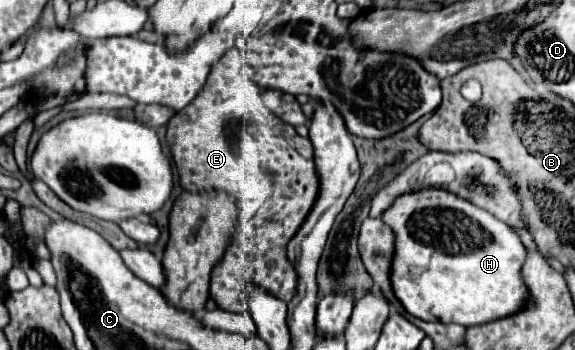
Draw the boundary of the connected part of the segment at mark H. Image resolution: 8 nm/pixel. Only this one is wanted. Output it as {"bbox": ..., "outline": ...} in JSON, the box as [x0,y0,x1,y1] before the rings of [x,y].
{"bbox":[382,191,532,327],"outline":[[[418,191],[402,195],[382,215],[396,233],[396,255],[392,271],[392,287],[406,311],[422,321],[458,323],[464,327],[492,323],[520,313],[532,301],[530,289],[522,277],[522,263],[526,261],[526,249],[520,235],[498,221],[492,213],[472,205],[466,199],[458,199],[448,191]]]}

